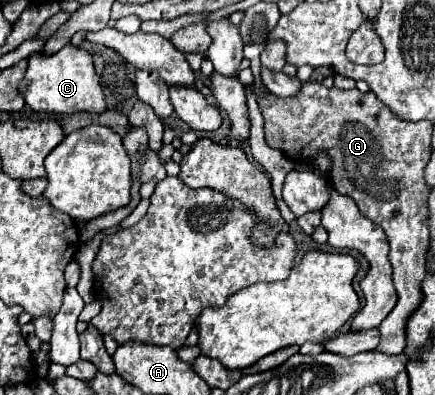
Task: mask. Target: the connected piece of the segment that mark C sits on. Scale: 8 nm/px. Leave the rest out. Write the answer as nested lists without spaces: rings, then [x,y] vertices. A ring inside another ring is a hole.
[[[70,43],[54,55],[32,53],[28,57],[28,69],[22,83],[18,85],[18,91],[22,93],[26,105],[36,113],[56,113],[56,115],[72,115],[78,111],[104,113],[108,107],[90,53],[80,47],[74,49]]]

